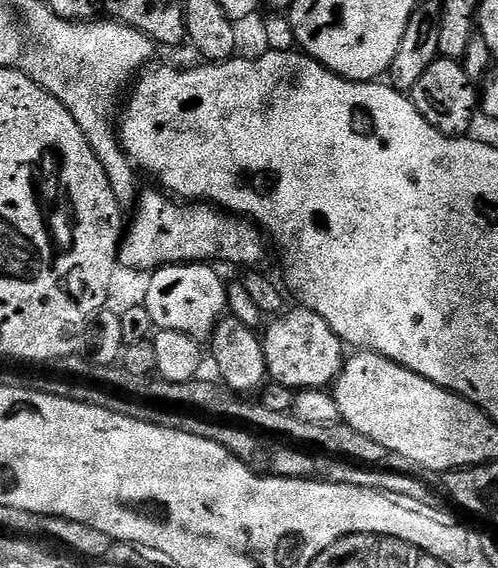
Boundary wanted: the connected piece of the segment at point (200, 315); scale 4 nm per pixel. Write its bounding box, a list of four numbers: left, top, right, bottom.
[141,263,228,343]

